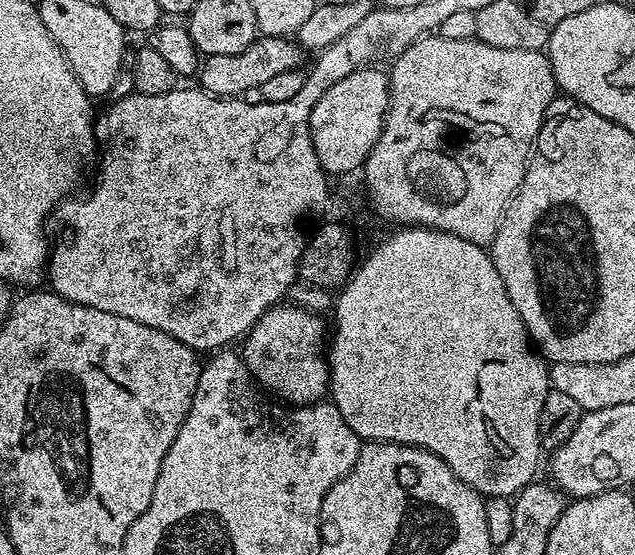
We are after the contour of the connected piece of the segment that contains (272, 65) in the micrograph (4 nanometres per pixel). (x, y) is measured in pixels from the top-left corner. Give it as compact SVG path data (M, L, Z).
M258 36L239 55L211 55L201 62L199 70L200 88L206 93L213 93L217 97L241 97L248 89L260 90L261 85L271 76L301 69L303 50L296 40L288 37Z

